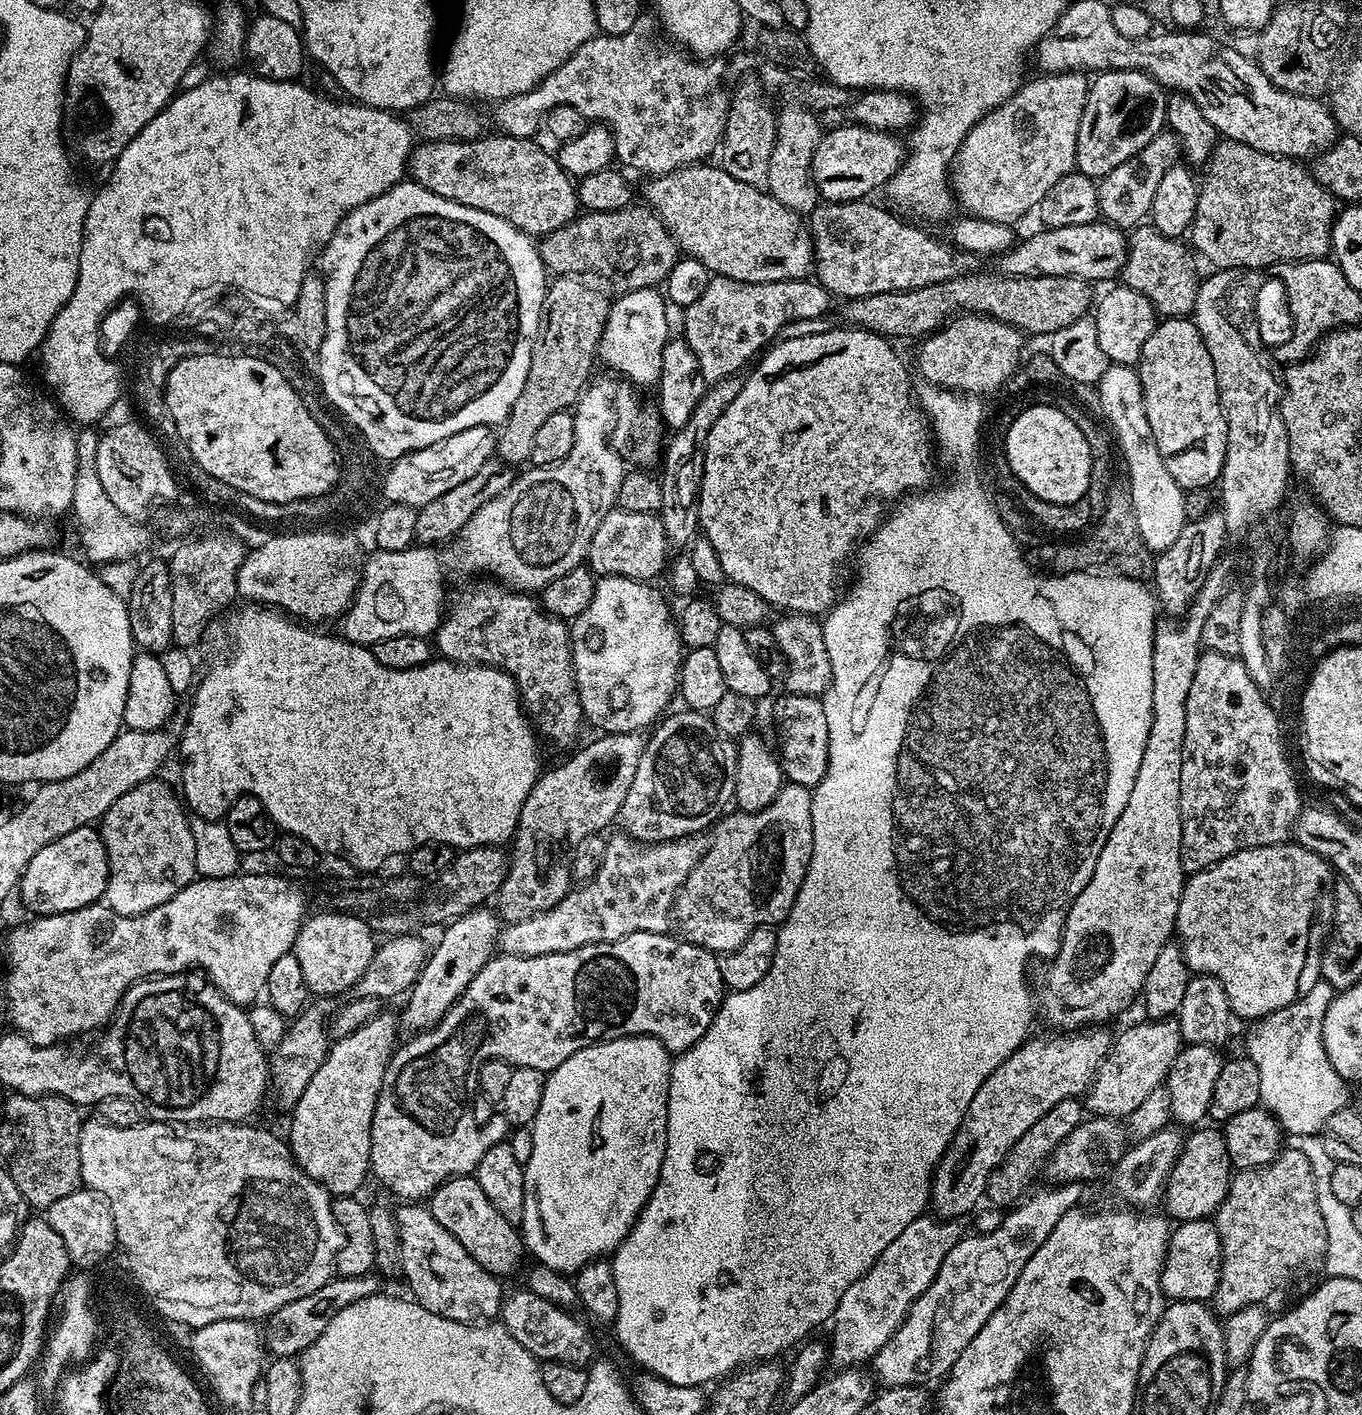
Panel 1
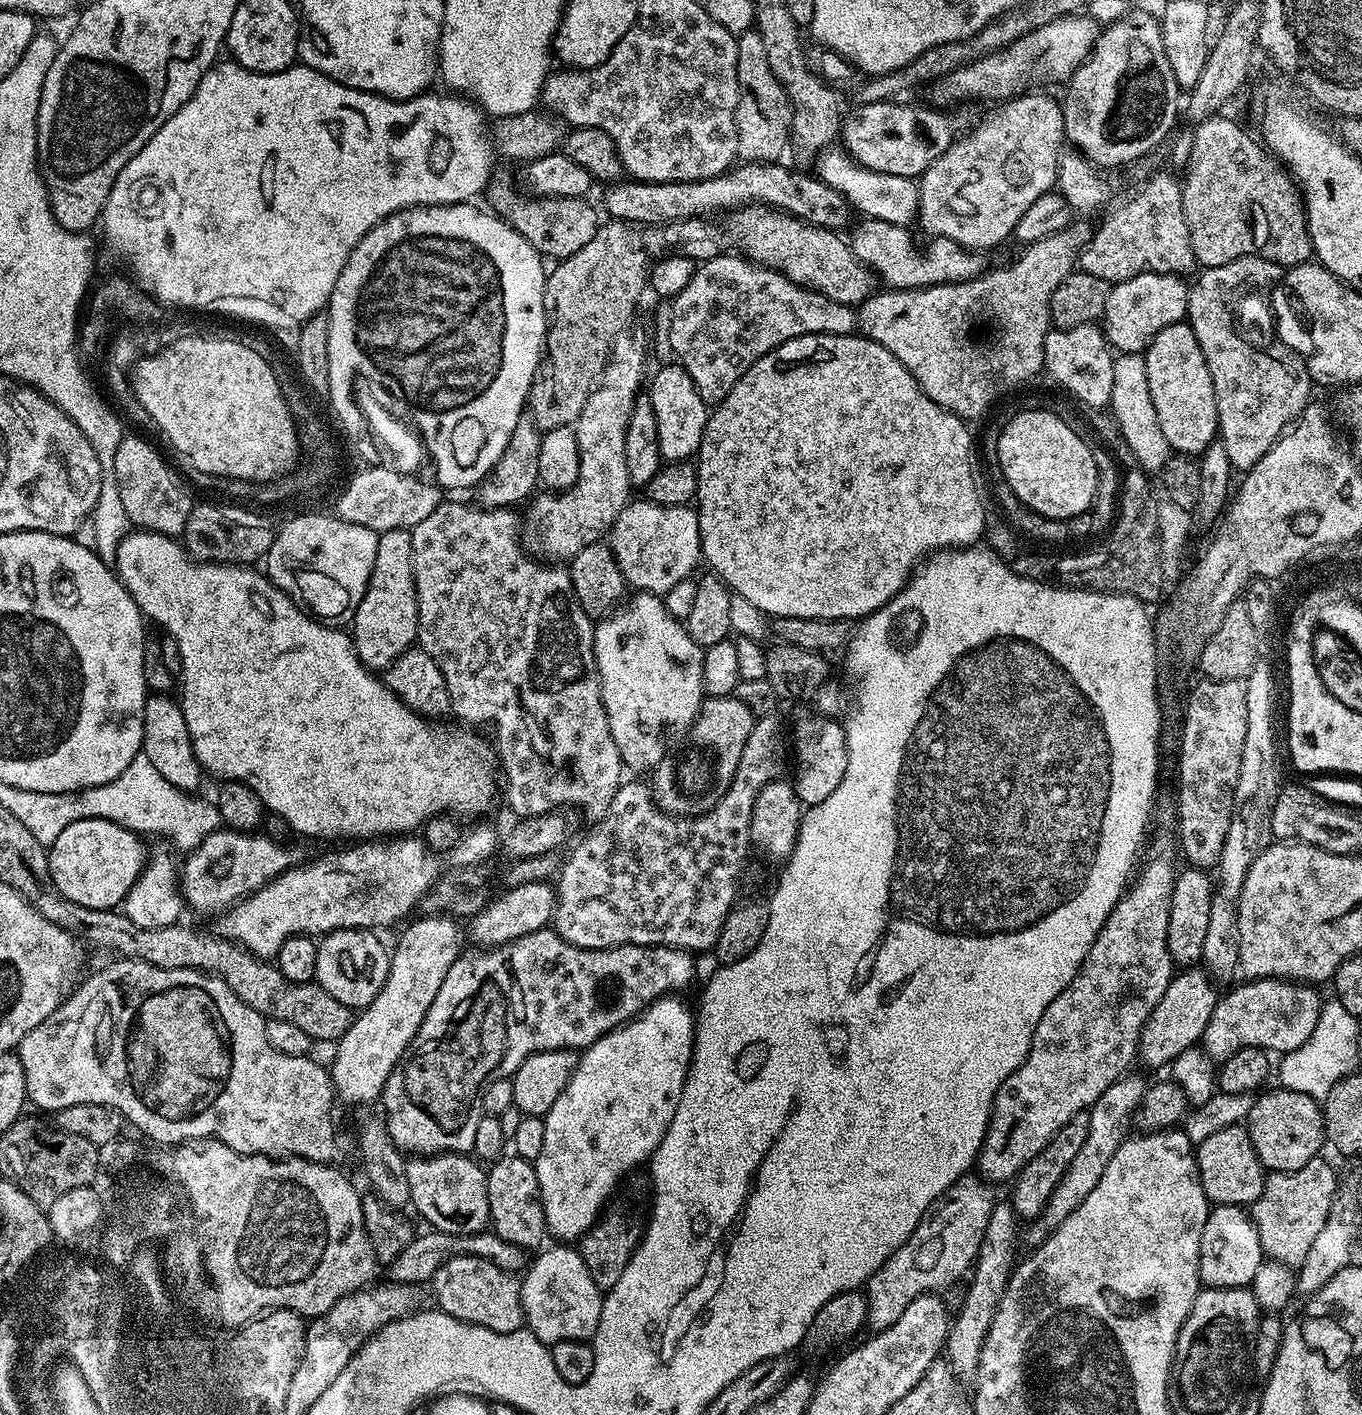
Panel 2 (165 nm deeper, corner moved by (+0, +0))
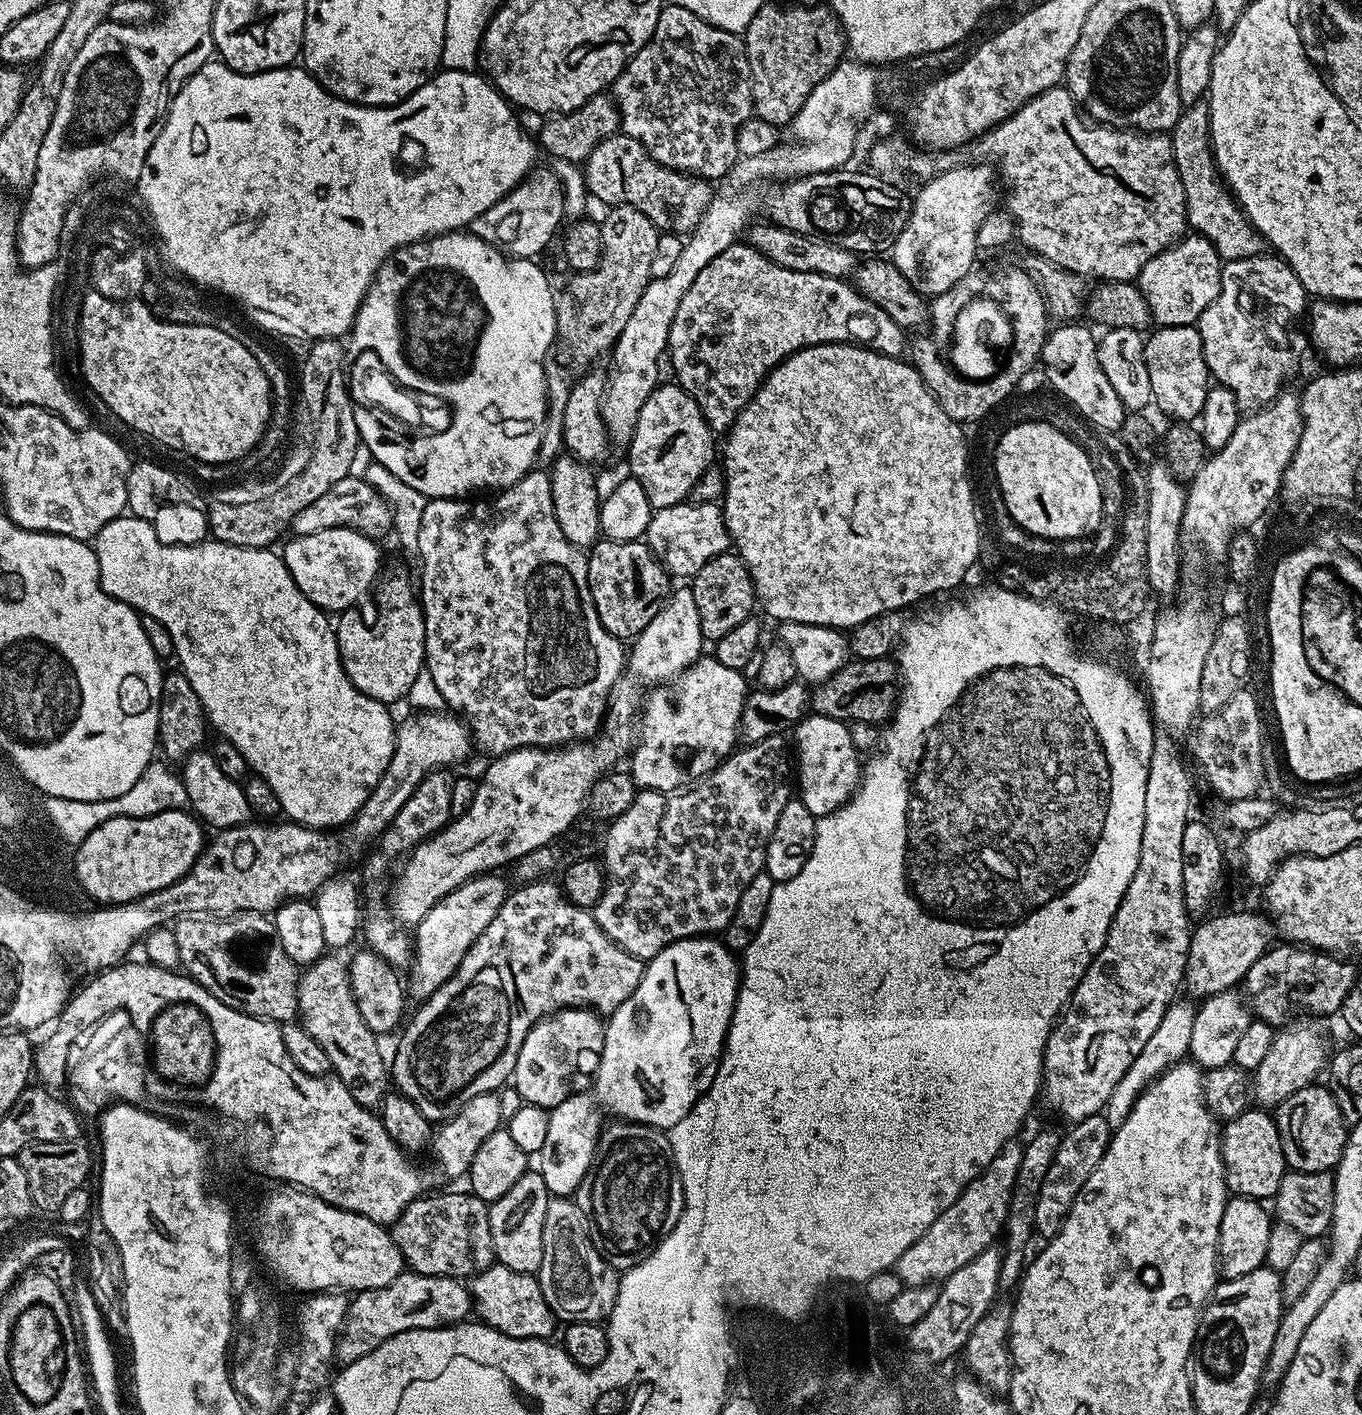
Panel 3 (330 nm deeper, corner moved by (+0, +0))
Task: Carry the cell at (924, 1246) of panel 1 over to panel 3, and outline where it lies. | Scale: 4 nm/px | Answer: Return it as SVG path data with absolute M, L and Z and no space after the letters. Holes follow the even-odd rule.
M1019 1139L1006 1142L1006 1146L998 1150L994 1162L983 1168L980 1177L964 1187L964 1193L932 1223L930 1230L926 1230L902 1258L898 1258L894 1271L904 1285L918 1287L943 1281L954 1270L962 1270L962 1266L976 1260L984 1249L993 1247L995 1240L992 1239L995 1236L997 1239L1008 1218L1014 1178L1018 1178L1023 1149L1024 1144Z

